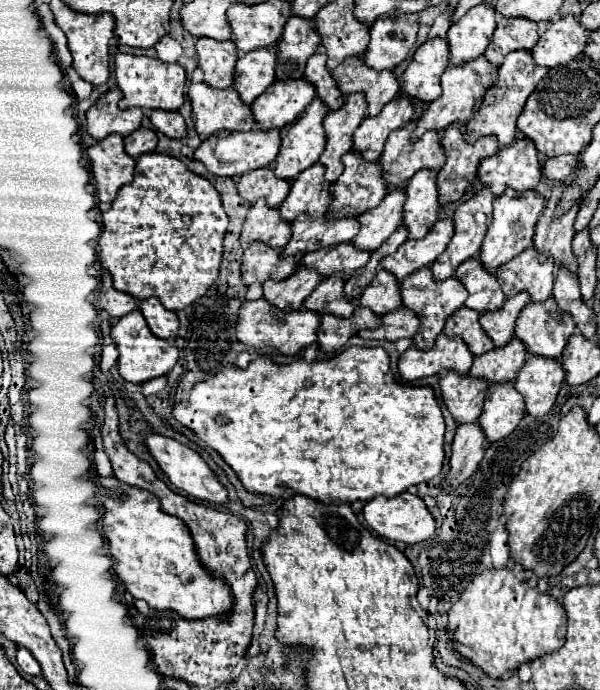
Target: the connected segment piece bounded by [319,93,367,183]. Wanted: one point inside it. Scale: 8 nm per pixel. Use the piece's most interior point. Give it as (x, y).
(340, 125)

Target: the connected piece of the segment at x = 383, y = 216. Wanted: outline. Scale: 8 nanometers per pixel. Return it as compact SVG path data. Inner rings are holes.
M393 189L377 207L361 213L361 231L353 237L355 247L375 251L385 239L389 239L397 231L397 227L401 227L405 201L405 189Z

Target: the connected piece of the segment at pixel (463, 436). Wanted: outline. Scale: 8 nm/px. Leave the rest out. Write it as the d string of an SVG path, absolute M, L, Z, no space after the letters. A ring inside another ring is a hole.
M479 423L459 425L451 445L451 461L449 461L451 471L447 479L441 483L443 489L451 491L459 483L463 483L469 475L473 475L483 455L485 455L485 433L479 427Z

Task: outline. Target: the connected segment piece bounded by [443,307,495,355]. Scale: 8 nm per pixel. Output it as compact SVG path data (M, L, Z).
M461 307L453 315L449 315L443 333L449 337L453 335L461 337L469 345L473 355L487 353L489 349L495 347L495 343L489 339L489 335L479 325L479 313L469 307Z

